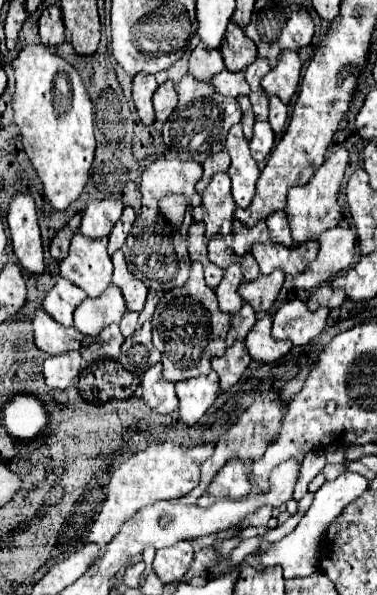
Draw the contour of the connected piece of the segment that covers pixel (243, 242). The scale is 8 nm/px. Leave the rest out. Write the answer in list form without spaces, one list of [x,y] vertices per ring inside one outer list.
[[[237,221],[233,223],[233,231],[229,235],[231,247],[237,255],[245,255],[251,251],[255,243],[265,243],[267,241],[267,225],[261,221],[255,227],[241,227]]]

